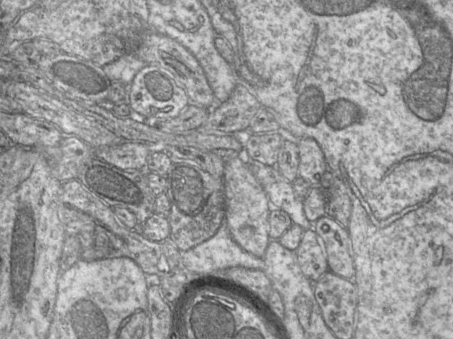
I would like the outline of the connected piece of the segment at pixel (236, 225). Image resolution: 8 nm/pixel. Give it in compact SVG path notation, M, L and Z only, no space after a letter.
M234 157L225 162L224 184L226 197L225 222L234 241L246 252L264 257L269 236L270 200L261 183L252 172L249 162Z

